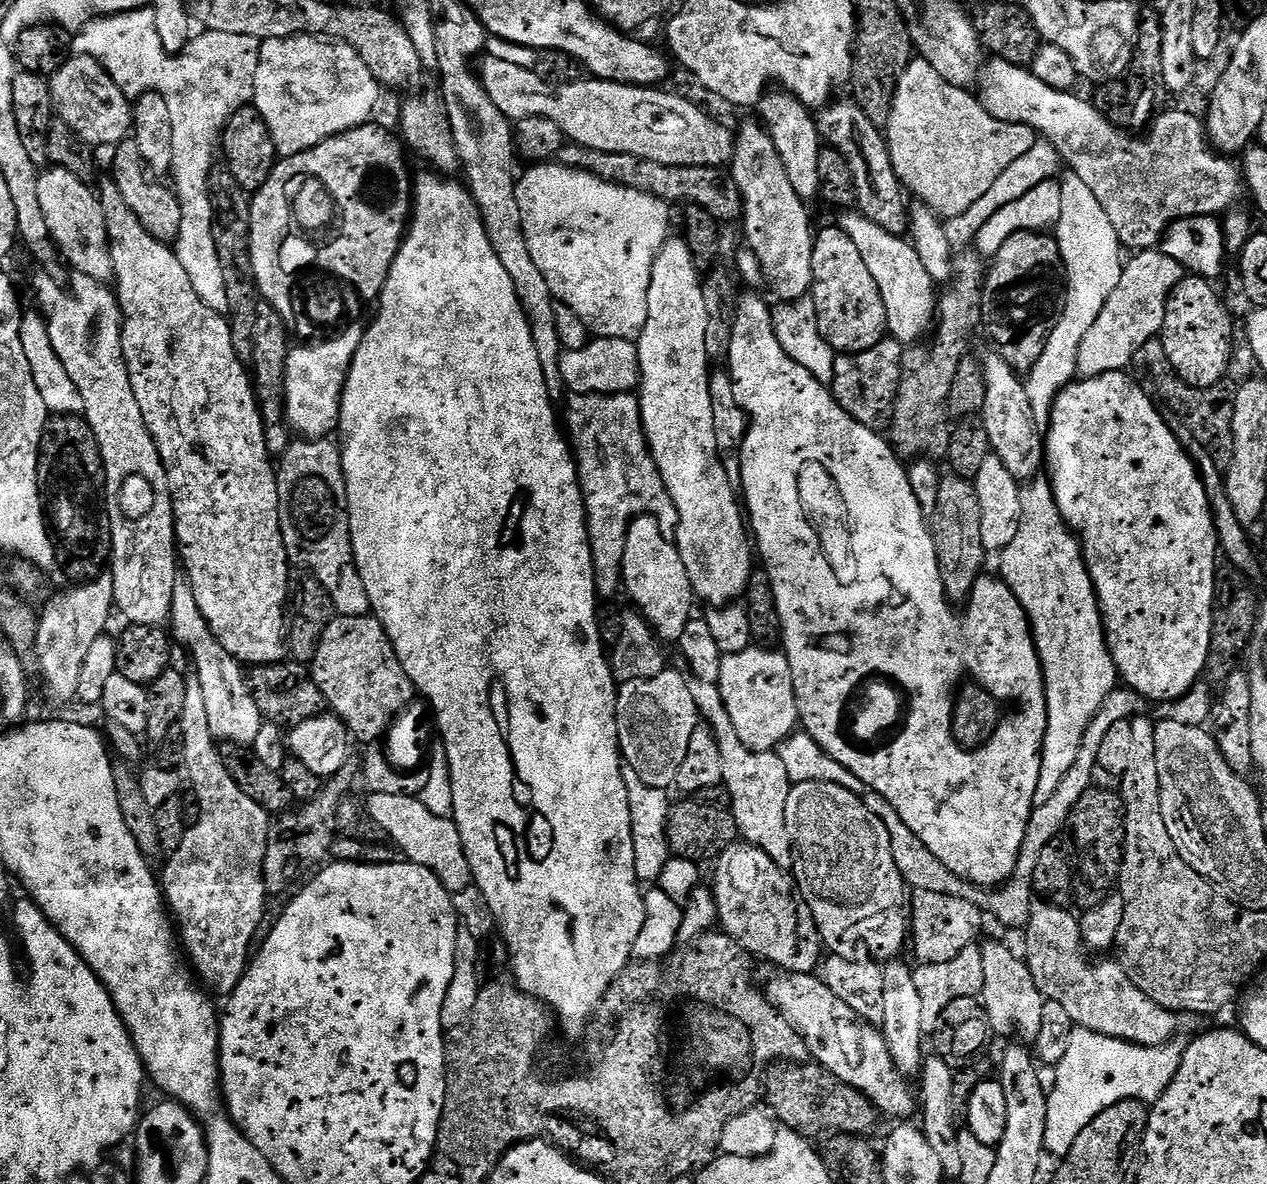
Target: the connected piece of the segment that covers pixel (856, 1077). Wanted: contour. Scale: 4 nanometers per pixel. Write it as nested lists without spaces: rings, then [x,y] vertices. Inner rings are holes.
[[[781,971],[776,975],[780,976],[774,977],[769,982],[768,988],[766,987],[768,1000],[800,1033],[808,1047],[808,1055],[815,1063],[830,1070],[830,1074],[837,1076],[843,1084],[854,1086],[854,1090],[861,1092],[876,1107],[877,1113],[884,1115],[885,1112],[888,1116],[908,1118],[915,1108],[917,1111],[917,1097],[914,1095],[913,1089],[912,1092],[908,1089],[909,1081],[895,1065],[884,1035],[877,1025],[861,1020],[858,1014],[854,1014],[854,1010],[850,1010],[850,1006],[846,1006],[846,1002],[842,1002],[842,998],[838,998],[838,994],[834,994],[834,990],[830,990],[830,986],[826,986],[819,975],[786,971]]]

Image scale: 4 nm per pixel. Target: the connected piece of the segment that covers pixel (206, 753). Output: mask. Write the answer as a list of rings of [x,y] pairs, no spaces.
[[[196,678],[189,679],[186,686],[186,706],[178,723],[178,732],[179,730],[181,738],[184,739],[184,764],[188,767],[188,776],[196,787],[197,798],[200,799],[200,817],[196,824],[194,820],[182,838],[182,846],[178,846],[178,850],[167,857],[168,865],[164,868],[164,876],[162,872],[162,895],[178,925],[183,951],[195,975],[213,993],[231,994],[244,977],[244,971],[248,969],[254,952],[252,939],[264,920],[264,903],[270,899],[268,887],[264,884],[264,859],[270,816],[262,806],[258,806],[258,802],[254,802],[254,798],[250,798],[240,789],[238,782],[234,782],[230,770],[225,766],[218,741],[210,730],[210,718],[206,718],[202,686]]]

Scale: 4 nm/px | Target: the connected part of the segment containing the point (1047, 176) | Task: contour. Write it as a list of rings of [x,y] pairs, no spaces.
[[[1043,138],[1037,139],[1036,144],[1030,146],[1029,152],[1022,154],[1022,158],[1016,159],[1007,170],[1002,170],[1002,174],[994,181],[994,186],[990,186],[990,190],[986,190],[986,194],[982,194],[982,198],[978,198],[978,202],[970,206],[970,210],[944,220],[946,236],[950,238],[953,249],[967,249],[975,241],[978,230],[982,230],[982,226],[986,226],[986,222],[990,222],[990,218],[994,218],[994,214],[1002,210],[1002,206],[1010,206],[1010,202],[1018,202],[1022,194],[1030,194],[1030,190],[1034,190],[1034,186],[1042,186],[1042,182],[1056,180],[1061,172],[1062,161],[1054,146]]]

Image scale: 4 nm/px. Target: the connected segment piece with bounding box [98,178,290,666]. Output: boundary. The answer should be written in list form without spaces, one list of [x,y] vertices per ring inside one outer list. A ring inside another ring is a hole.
[[[107,178],[99,181],[98,199],[108,230],[108,244],[112,248],[112,268],[114,275],[114,291],[120,301],[120,311],[124,314],[124,337],[122,350],[124,361],[130,374],[130,386],[134,386],[134,398],[138,398],[138,406],[142,410],[142,418],[154,438],[160,451],[162,462],[168,470],[168,490],[172,497],[172,513],[176,519],[176,543],[178,556],[182,566],[188,570],[186,578],[192,585],[195,597],[206,618],[210,630],[218,638],[218,642],[235,660],[248,666],[257,664],[278,664],[289,655],[290,632],[284,628],[284,603],[288,600],[288,547],[284,545],[284,524],[282,523],[282,505],[280,502],[280,483],[276,480],[277,469],[274,467],[273,453],[266,446],[264,423],[260,418],[260,406],[256,403],[256,390],[249,369],[239,360],[235,353],[232,326],[227,315],[215,312],[190,286],[190,277],[182,270],[182,262],[178,262],[175,251],[169,245],[158,242],[142,226],[138,214],[126,206],[115,179]]]

